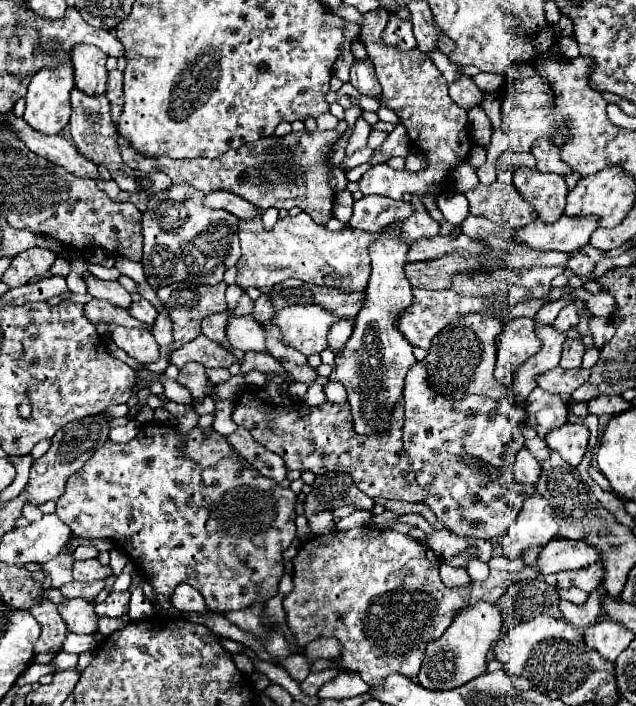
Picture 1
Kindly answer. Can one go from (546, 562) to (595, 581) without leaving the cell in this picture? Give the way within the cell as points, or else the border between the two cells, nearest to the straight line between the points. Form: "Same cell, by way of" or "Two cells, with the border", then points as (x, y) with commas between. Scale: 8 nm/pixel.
Two cells, with the border (556, 574), (559, 571), (577, 570), (583, 568), (584, 566), (600, 562)

